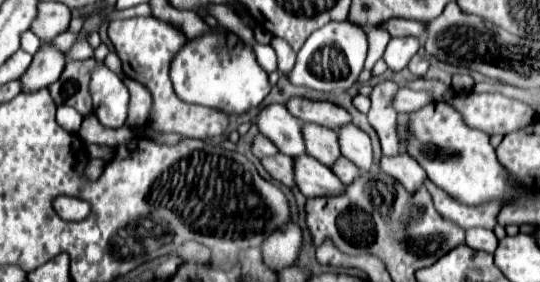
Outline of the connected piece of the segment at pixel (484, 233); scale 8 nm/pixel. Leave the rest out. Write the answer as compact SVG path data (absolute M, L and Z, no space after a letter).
M471 229L471 231L467 231L467 245L471 249L479 249L479 251L485 251L485 253L495 253L497 237L489 229Z

